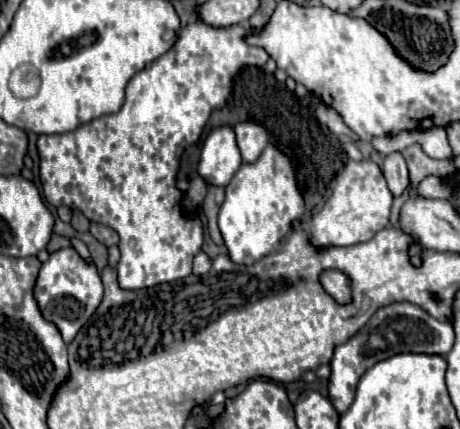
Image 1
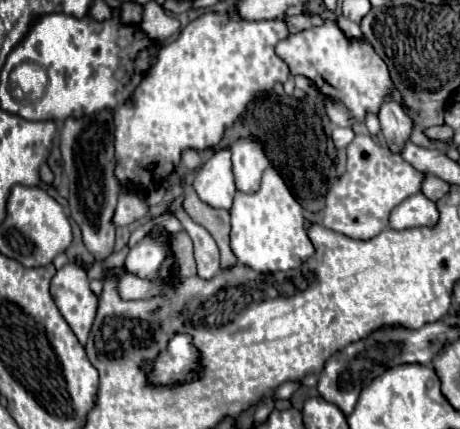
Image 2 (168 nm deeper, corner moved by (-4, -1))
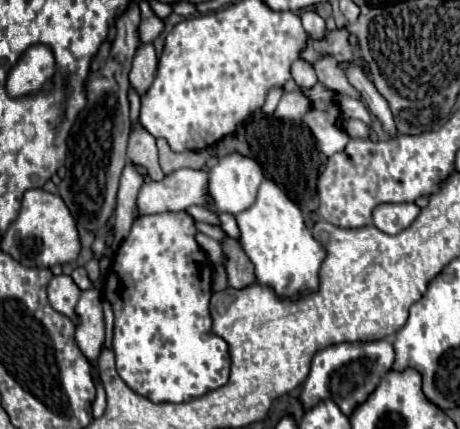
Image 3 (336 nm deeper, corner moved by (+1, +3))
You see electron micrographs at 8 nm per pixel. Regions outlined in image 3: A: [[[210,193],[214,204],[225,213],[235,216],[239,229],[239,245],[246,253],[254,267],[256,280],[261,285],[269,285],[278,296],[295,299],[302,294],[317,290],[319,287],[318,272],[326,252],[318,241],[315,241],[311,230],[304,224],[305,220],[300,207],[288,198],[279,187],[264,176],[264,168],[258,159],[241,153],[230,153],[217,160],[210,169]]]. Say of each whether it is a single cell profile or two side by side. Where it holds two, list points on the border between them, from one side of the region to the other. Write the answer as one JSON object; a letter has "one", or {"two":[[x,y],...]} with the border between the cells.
{"A":{"two":[[264,177],[257,188],[251,205],[243,208],[235,216]]}}

